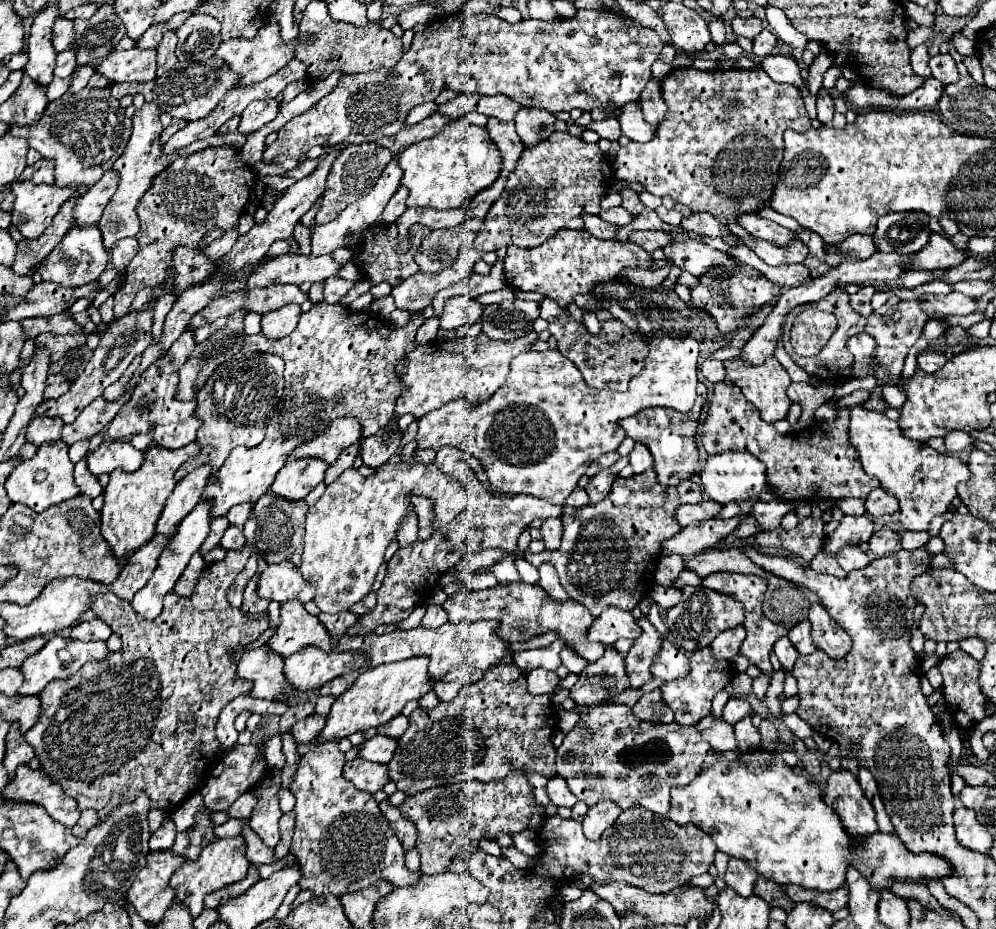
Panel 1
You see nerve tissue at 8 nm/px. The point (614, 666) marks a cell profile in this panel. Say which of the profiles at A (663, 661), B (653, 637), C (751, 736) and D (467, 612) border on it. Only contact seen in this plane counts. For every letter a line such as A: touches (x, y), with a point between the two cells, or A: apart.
A: apart
B: touches (626, 672)
C: apart
D: touches (599, 657)

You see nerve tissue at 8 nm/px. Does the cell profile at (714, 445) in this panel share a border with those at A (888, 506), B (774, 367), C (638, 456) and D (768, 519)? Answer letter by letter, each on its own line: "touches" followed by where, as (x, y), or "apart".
A: touches (870, 492)
B: touches (753, 404)
C: apart
D: touches (786, 501)

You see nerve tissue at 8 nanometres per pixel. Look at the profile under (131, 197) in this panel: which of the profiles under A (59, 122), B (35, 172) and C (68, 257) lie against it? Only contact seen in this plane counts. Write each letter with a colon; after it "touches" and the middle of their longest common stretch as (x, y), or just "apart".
A: touches (126, 143)
B: apart
C: touches (102, 238)

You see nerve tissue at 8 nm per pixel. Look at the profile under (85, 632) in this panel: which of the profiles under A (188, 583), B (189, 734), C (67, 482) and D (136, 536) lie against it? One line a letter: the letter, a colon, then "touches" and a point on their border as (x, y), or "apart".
A: apart
B: touches (106, 623)
C: apart
D: apart

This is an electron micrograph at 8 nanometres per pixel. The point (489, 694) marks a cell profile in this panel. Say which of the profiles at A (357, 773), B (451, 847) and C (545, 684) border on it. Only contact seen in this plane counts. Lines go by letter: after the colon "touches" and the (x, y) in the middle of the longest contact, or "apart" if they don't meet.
A: touches (387, 772)
B: touches (436, 786)
C: touches (531, 693)

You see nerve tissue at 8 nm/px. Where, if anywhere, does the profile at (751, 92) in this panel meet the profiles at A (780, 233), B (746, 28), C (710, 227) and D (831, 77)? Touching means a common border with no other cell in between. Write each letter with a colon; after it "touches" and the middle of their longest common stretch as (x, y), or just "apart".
A: touches (744, 213)
B: apart
C: touches (712, 215)
D: apart

